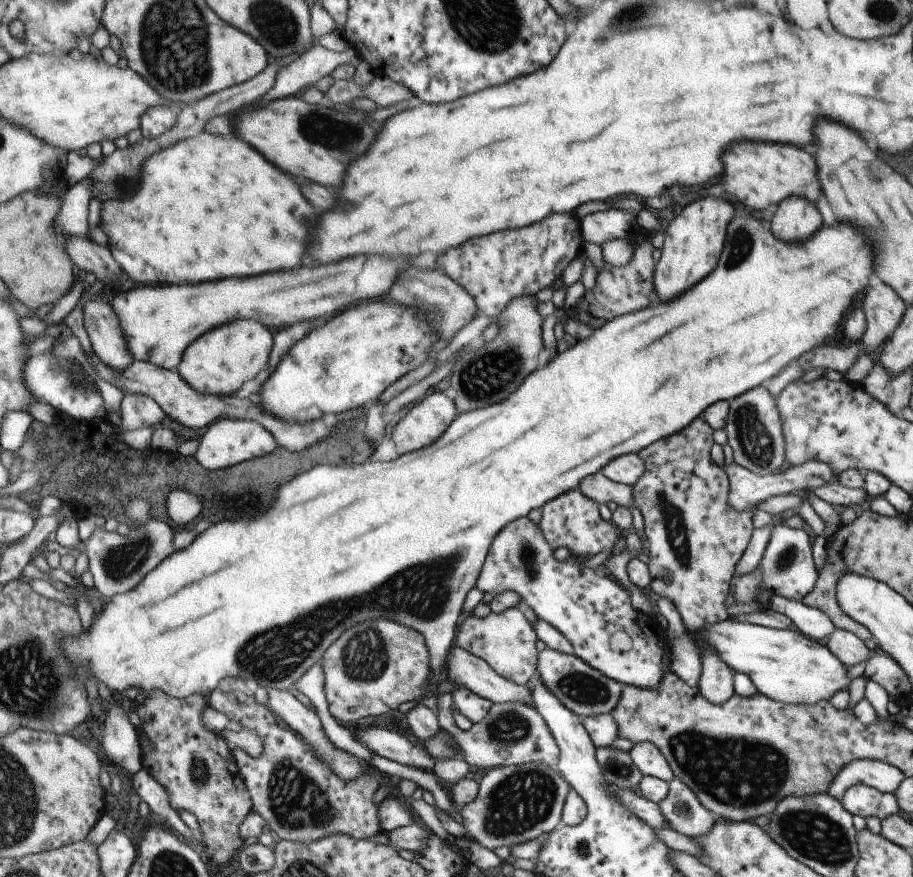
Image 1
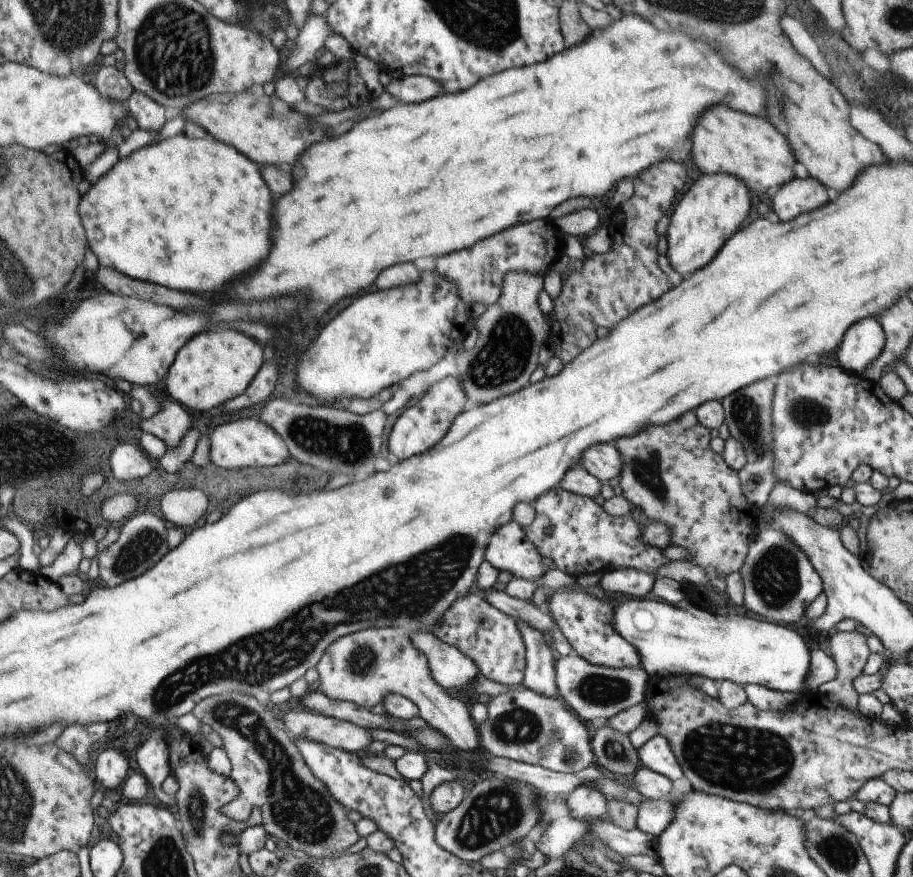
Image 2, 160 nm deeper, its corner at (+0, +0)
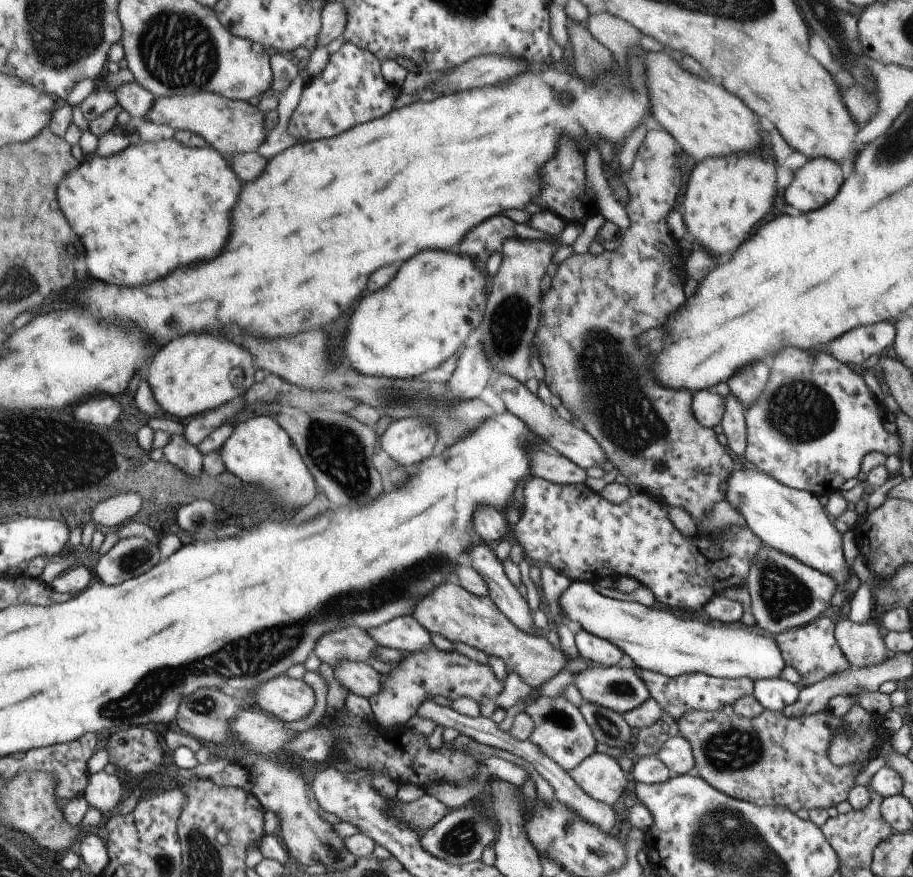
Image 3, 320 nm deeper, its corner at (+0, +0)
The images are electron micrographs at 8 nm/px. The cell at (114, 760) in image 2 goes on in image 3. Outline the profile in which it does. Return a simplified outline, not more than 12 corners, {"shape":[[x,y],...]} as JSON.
{"shape":[[115,772],[90,777],[83,795],[105,818],[125,794]]}

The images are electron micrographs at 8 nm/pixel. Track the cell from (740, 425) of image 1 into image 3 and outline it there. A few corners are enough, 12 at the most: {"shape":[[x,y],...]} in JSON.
{"shape":[[757,360],[749,368],[727,380],[731,394],[744,410],[765,386],[765,362]]}

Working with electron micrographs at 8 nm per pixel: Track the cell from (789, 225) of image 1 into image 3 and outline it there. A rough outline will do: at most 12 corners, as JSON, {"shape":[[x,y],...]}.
{"shape":[[809,160],[783,198],[801,212],[829,202],[841,186],[833,160]]}

